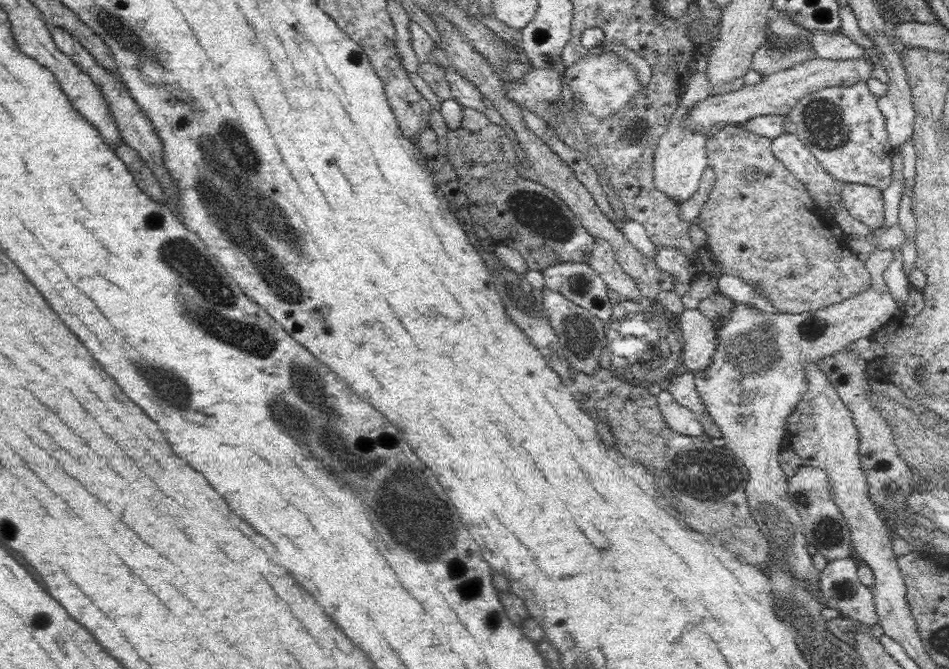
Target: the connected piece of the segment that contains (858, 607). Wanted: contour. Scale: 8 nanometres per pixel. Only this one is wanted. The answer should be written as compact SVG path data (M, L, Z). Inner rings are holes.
M852 555L829 560L819 572L819 591L830 607L867 626L878 624L873 592L862 584L857 575L859 561Z

